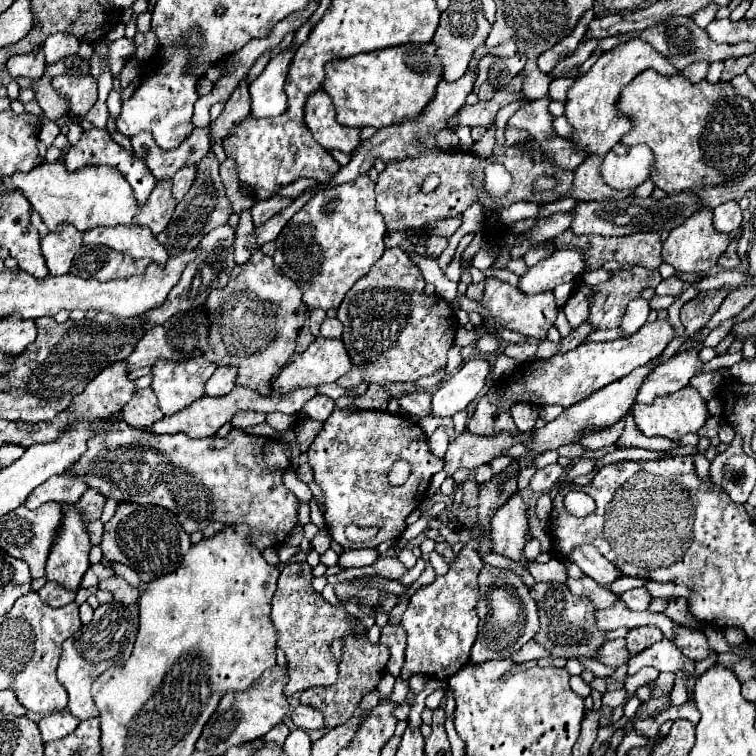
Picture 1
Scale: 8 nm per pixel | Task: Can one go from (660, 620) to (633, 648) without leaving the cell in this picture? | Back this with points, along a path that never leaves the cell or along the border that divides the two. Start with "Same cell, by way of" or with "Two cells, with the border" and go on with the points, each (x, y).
Two cells, with the border (629, 630), (641, 626), (655, 625), (656, 627), (658, 627), (658, 629), (662, 630), (665, 639)

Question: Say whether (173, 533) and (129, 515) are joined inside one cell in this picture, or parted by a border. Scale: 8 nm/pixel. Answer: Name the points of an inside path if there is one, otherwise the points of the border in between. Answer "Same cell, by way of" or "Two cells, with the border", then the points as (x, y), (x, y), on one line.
Same cell, by way of (154, 522)

